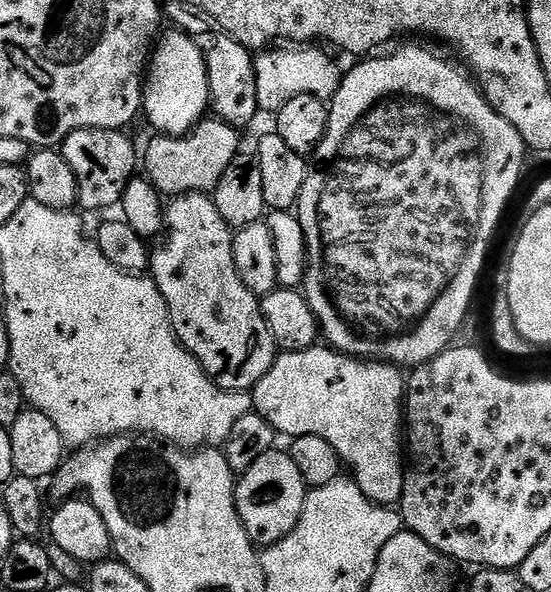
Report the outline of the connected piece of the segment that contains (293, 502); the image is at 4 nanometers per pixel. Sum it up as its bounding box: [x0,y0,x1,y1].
[235,447,307,547]

